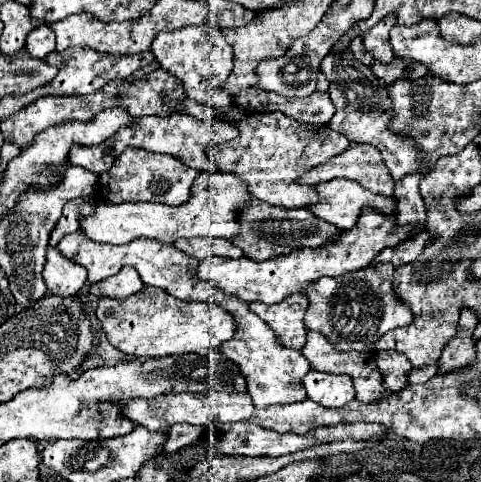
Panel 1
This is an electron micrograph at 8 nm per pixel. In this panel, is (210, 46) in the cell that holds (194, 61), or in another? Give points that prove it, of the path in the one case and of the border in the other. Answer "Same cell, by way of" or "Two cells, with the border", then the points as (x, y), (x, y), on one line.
Same cell, by way of (201, 54)

